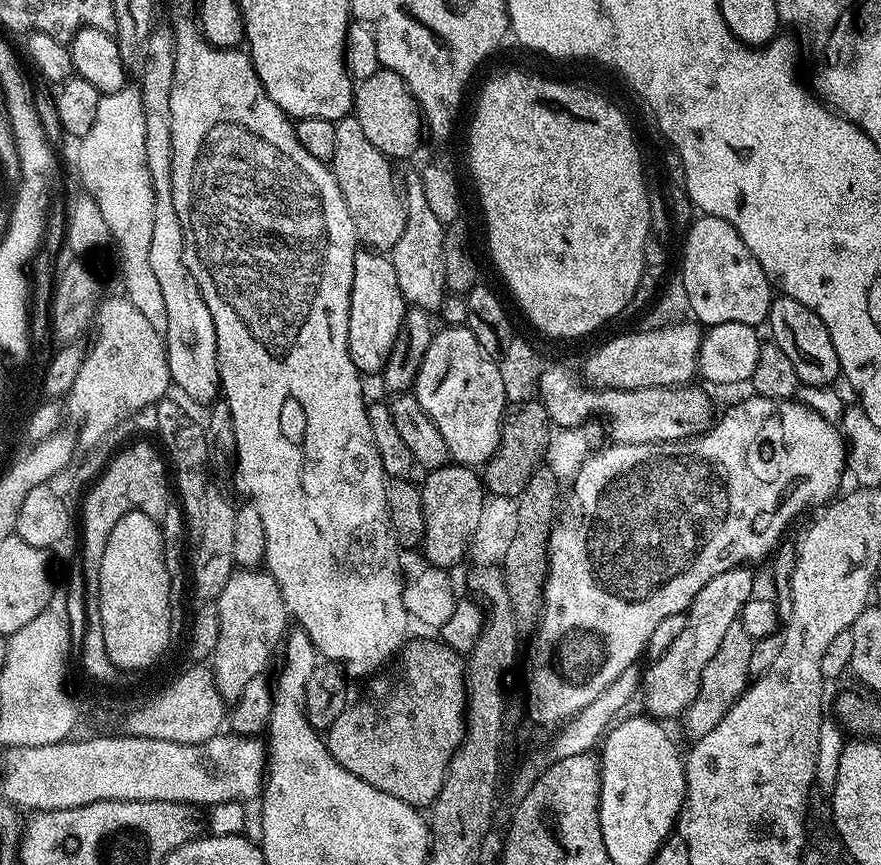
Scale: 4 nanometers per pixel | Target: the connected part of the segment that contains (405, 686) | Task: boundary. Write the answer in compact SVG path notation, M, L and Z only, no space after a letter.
M439 639L407 641L401 647L393 662L384 671L369 679L368 683L370 684L362 698L358 702L353 701L346 707L342 714L326 730L325 744L330 750L330 754L334 755L334 760L343 766L344 769L356 777L369 782L370 785L378 787L378 790L393 794L394 797L400 798L408 805L414 805L421 810L431 807L444 785L449 762L452 760L453 754L460 748L460 744L464 740L464 733L467 730L467 684L464 681L465 671L466 664L463 657L453 651L452 648L441 643Z

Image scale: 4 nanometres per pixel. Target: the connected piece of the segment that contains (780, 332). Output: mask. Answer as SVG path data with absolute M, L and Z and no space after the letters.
M777 295L768 311L766 324L772 327L771 343L777 344L790 357L801 385L831 385L832 379L841 375L838 350L834 350L834 342L830 342L830 330L826 330L822 318L818 318L810 306L802 306L802 302L786 295Z

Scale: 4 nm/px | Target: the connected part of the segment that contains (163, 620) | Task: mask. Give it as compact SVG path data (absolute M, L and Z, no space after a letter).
M141 512L122 514L122 518L114 522L114 530L110 530L109 540L104 544L98 587L102 590L102 631L108 636L108 652L118 664L147 664L152 668L170 644L169 606L166 602L168 581L164 577L164 568L158 566L163 544L164 534L157 517Z

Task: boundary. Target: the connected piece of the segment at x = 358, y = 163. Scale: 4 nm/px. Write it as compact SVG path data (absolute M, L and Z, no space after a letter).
M356 115L344 116L335 121L335 125L334 158L330 167L338 182L338 190L342 190L342 198L346 198L346 206L356 227L357 241L365 249L381 254L391 253L406 226L404 198L398 187L398 176L396 180L392 173L393 161L384 156L378 146L373 146L370 138L366 138Z

